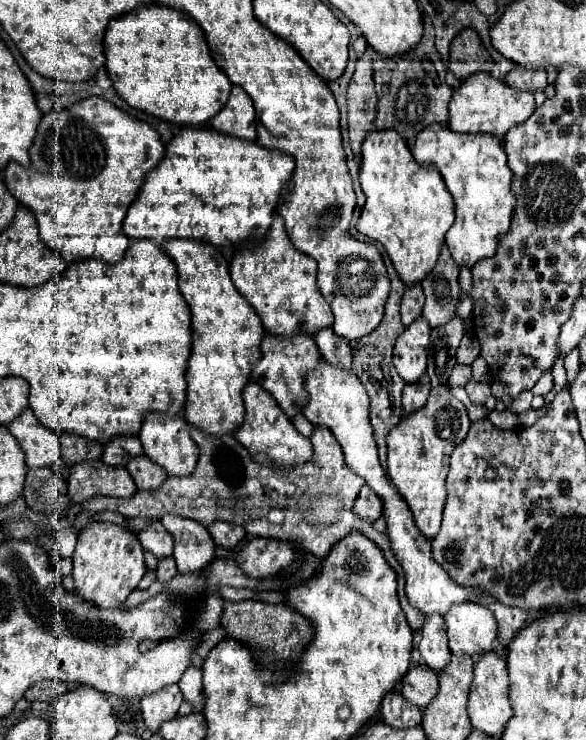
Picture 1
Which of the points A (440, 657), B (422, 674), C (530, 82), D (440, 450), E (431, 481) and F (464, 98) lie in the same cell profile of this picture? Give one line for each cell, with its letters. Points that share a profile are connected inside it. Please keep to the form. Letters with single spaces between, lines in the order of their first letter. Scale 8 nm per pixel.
A
B
C
D E
F

